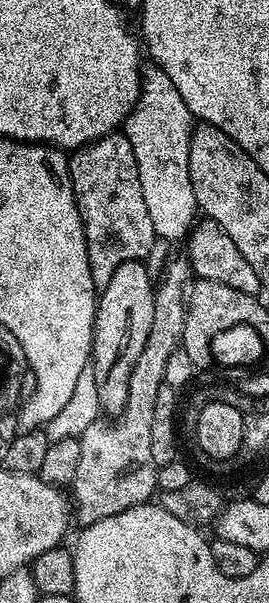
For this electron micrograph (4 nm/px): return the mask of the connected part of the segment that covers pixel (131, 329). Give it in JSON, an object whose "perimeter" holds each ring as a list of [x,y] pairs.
{"perimeter":[[[127,261],[114,271],[110,283],[99,290],[96,302],[96,326],[92,329],[90,368],[96,376],[100,408],[105,414],[118,415],[126,407],[130,391],[130,373],[146,347],[150,327],[154,323],[156,291],[154,277],[148,274],[144,261]]]}

